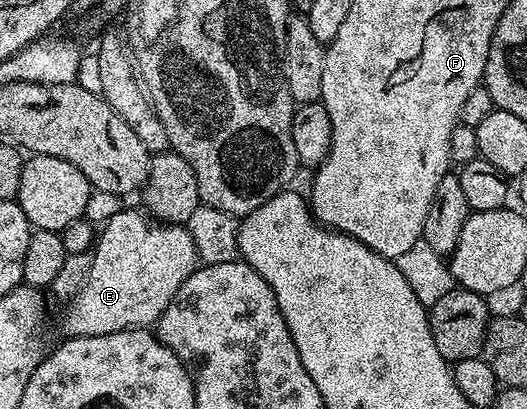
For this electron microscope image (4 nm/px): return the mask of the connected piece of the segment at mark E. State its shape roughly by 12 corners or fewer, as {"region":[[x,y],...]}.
{"region":[[144,209],[100,227],[65,334],[152,327],[199,261]]}

